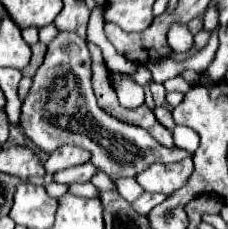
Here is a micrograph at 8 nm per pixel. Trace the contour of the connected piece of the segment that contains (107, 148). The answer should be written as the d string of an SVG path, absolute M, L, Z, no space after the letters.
M60 32L54 42L48 44L42 66L38 68L28 96L22 102L20 128L22 132L46 154L52 154L58 146L72 144L92 154L90 162L106 172L112 182L124 176L138 176L154 162L170 164L190 154L178 148L160 146L144 128L120 122L106 114L98 104L92 90L90 54L86 42L74 32Z

